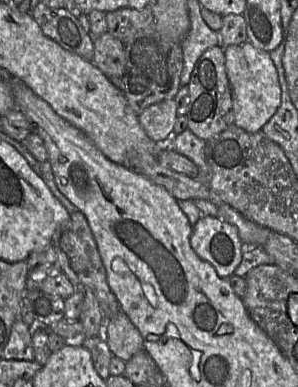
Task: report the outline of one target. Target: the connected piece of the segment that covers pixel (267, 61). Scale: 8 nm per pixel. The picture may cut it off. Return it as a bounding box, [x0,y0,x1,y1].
[224,41,282,133]

